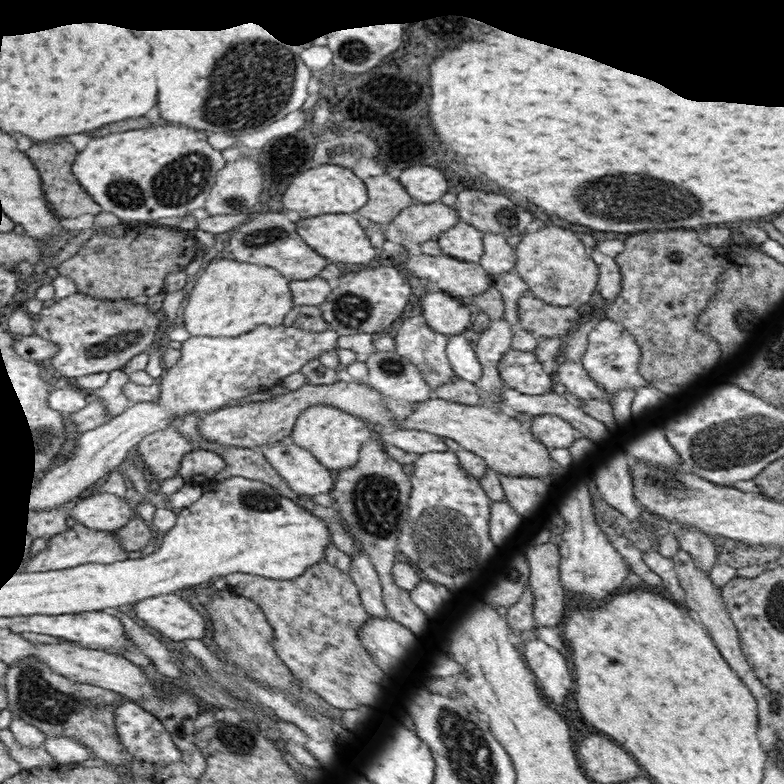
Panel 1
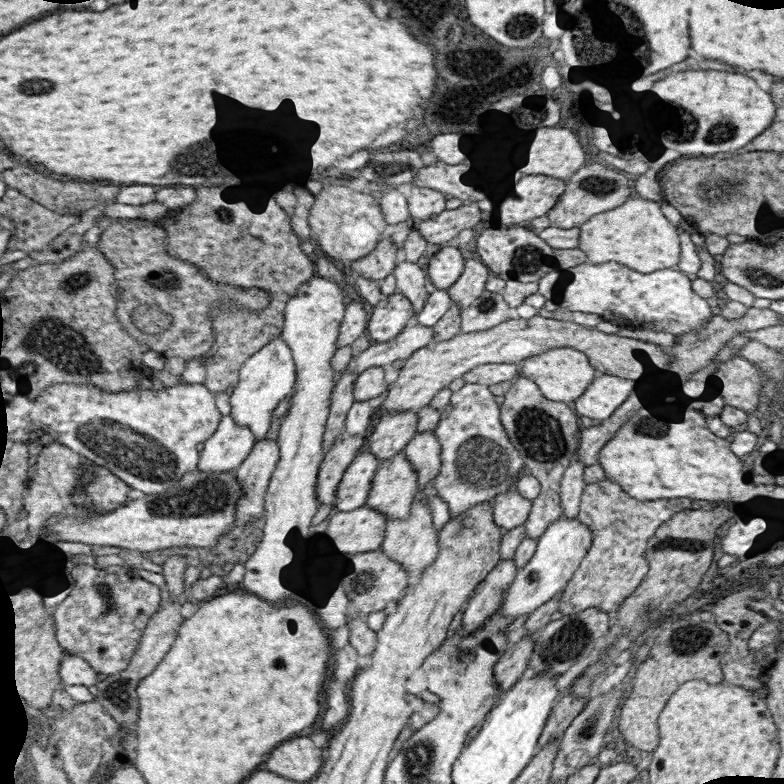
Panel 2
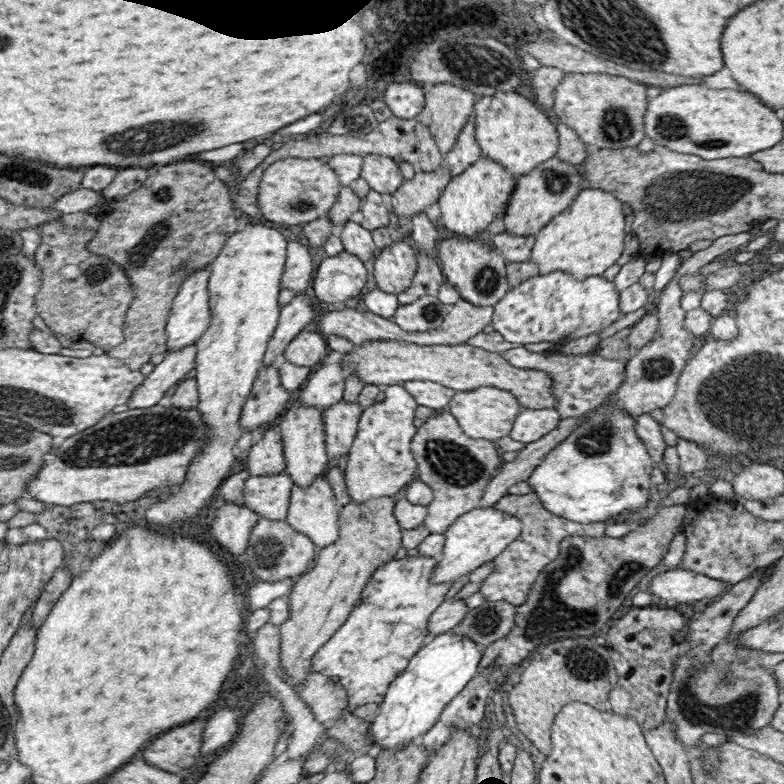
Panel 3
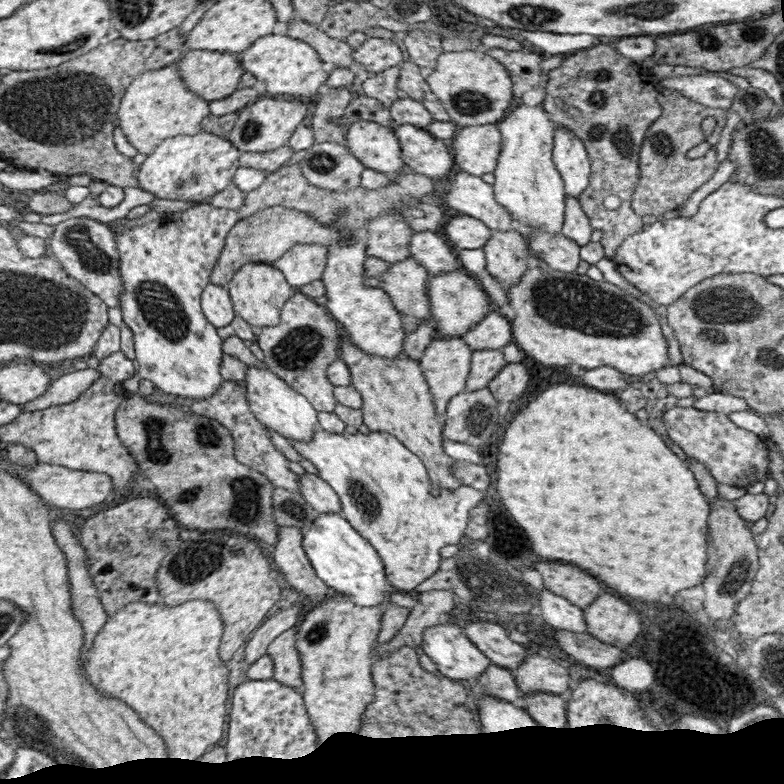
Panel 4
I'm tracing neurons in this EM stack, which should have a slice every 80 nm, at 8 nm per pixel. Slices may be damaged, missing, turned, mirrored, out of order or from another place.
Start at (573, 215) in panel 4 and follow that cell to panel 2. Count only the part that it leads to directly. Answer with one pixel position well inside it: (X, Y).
(224, 452)

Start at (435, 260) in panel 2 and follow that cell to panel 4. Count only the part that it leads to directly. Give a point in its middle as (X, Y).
(374, 145)

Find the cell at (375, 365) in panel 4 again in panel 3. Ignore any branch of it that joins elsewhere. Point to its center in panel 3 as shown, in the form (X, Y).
(369, 537)

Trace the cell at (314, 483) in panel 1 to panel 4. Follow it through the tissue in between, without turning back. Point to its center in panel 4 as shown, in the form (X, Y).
(218, 307)

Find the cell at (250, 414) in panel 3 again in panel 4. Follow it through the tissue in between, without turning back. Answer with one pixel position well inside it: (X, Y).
(506, 255)

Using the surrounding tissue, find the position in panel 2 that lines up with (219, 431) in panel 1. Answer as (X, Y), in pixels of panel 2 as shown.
(671, 362)

